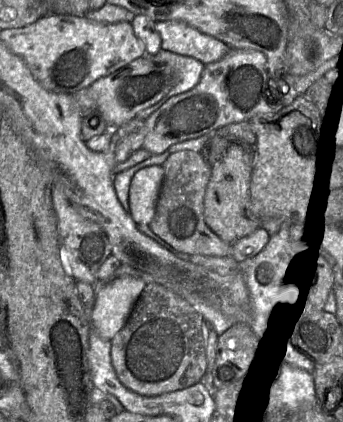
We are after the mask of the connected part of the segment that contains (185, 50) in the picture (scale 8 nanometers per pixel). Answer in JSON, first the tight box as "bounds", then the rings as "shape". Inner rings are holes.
{"bounds":[155,21,231,65],"shape":[[[158,21],[155,28],[161,38],[161,48],[171,53],[194,58],[204,65],[223,58],[231,48],[180,21]]]}

